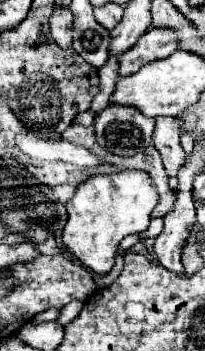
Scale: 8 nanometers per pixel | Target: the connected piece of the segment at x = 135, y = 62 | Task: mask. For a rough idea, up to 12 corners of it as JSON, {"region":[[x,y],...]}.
{"region":[[152,29],[120,55],[120,75],[166,59],[178,49],[176,31]]}

